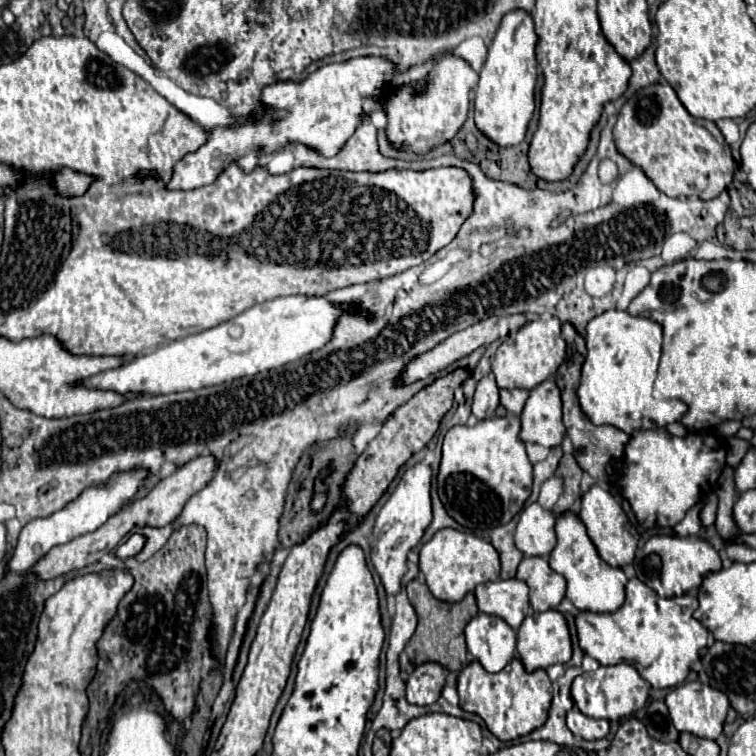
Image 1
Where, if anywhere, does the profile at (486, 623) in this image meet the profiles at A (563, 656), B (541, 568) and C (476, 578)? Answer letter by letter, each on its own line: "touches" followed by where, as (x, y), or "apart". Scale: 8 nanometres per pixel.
A: touches (517, 643)
B: apart
C: apart

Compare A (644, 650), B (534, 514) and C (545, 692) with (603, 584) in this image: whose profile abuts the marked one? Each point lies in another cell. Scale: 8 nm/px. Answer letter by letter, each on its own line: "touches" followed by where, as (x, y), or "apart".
A: touches (608, 612)
B: touches (556, 539)
C: apart

